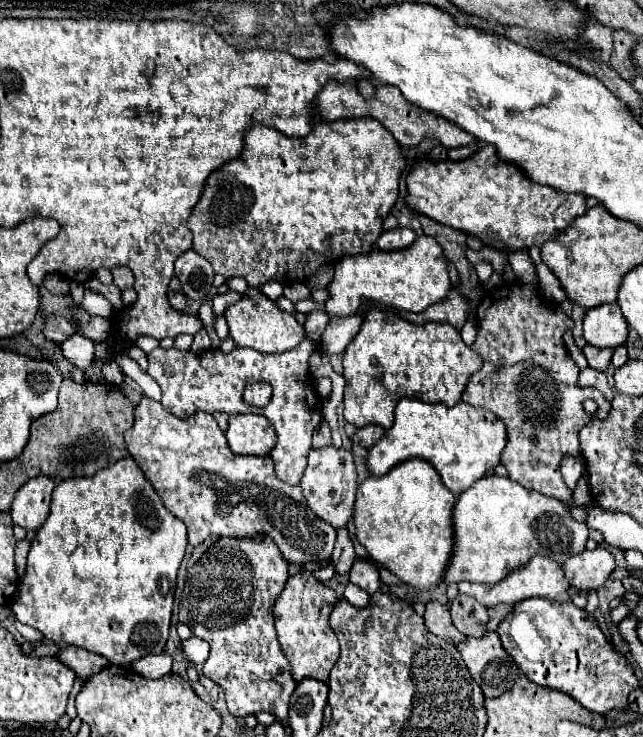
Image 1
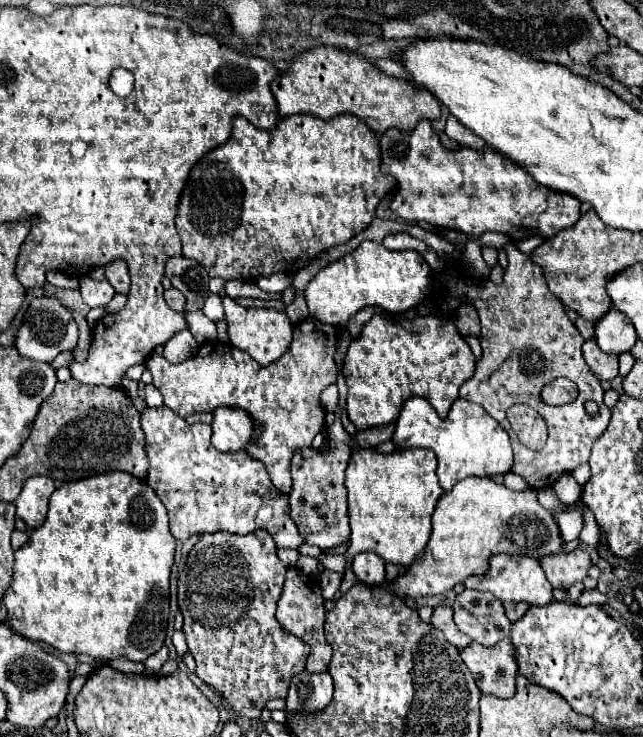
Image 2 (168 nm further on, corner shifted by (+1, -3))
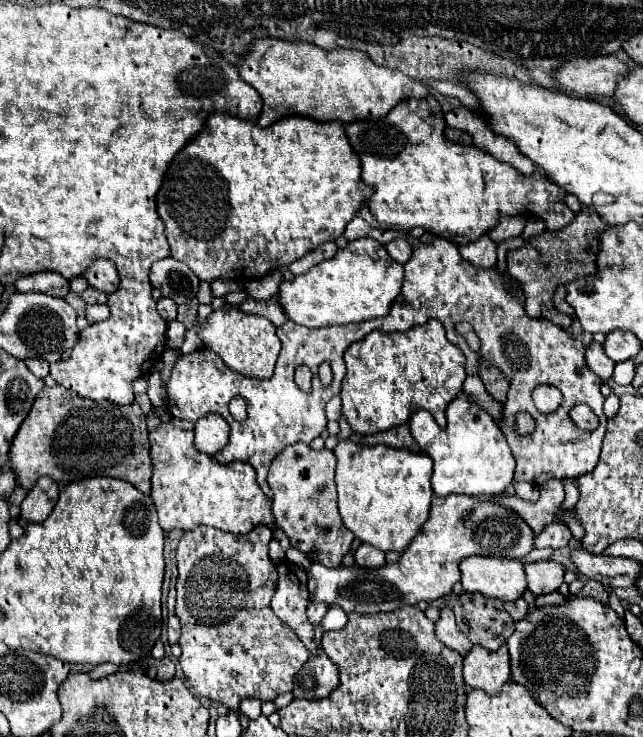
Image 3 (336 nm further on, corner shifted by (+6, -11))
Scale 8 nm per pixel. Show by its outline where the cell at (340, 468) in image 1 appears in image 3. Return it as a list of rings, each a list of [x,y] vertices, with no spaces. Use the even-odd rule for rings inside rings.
[[[295,443],[279,453],[275,463],[271,463],[267,477],[269,487],[273,489],[273,515],[279,529],[285,531],[291,547],[303,551],[325,567],[337,567],[355,539],[337,511],[335,463],[337,459],[333,451],[313,451],[305,443]]]

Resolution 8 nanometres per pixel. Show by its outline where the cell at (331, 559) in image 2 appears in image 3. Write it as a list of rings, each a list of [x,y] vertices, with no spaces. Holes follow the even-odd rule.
[[[290,547],[286,551],[286,560],[295,565],[298,565],[299,567],[303,567],[303,569],[305,568],[306,570],[308,570],[312,564],[311,558],[305,556],[304,553],[293,547]]]

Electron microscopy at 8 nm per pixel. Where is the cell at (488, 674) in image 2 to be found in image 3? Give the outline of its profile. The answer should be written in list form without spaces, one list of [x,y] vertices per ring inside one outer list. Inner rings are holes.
[[[501,645],[497,651],[473,647],[469,655],[463,657],[463,679],[473,689],[479,687],[489,695],[499,695],[503,683],[511,679],[507,645]]]

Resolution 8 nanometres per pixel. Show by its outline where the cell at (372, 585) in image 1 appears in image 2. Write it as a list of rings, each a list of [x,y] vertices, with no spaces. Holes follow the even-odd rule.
[[[360,553],[352,561],[352,569],[358,581],[366,585],[380,585],[384,583],[384,559],[372,553]]]

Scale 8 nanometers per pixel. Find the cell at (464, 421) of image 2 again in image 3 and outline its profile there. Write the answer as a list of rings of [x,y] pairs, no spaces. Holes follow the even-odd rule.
[[[457,395],[457,399],[447,407],[445,429],[441,429],[425,409],[411,415],[409,429],[415,443],[433,459],[431,486],[435,495],[499,495],[507,485],[511,485],[515,459],[503,433],[491,415],[477,403],[469,403],[465,395]]]

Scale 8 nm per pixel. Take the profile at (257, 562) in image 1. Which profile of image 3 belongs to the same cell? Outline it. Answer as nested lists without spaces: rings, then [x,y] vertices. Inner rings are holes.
[[[197,527],[195,531],[187,531],[183,535],[183,539],[179,541],[177,547],[177,617],[181,621],[181,639],[179,639],[179,647],[181,647],[181,669],[185,675],[185,681],[201,695],[207,697],[215,703],[225,705],[229,711],[233,713],[241,713],[239,703],[243,699],[259,699],[259,701],[275,701],[279,695],[291,691],[293,687],[293,677],[295,673],[303,667],[303,663],[309,659],[303,643],[297,639],[297,635],[293,635],[293,631],[289,627],[283,627],[283,623],[279,623],[279,619],[275,617],[275,613],[269,607],[269,601],[277,589],[277,569],[271,563],[267,551],[269,551],[269,541],[273,539],[273,533],[269,531],[269,527],[255,527],[253,531],[249,531],[247,535],[227,535],[225,531],[215,531],[213,527]]]

